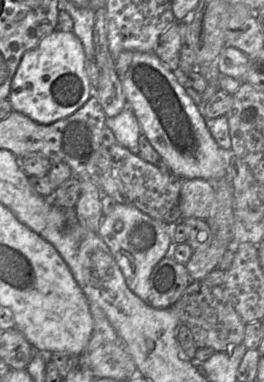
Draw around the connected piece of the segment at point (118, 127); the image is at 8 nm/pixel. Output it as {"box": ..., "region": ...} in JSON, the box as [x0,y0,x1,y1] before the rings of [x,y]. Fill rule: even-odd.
{"box":[106,107,142,155],"region":[[[129,107],[115,117],[107,117],[106,126],[111,129],[119,145],[135,155],[139,154],[139,137],[142,128]]]}

